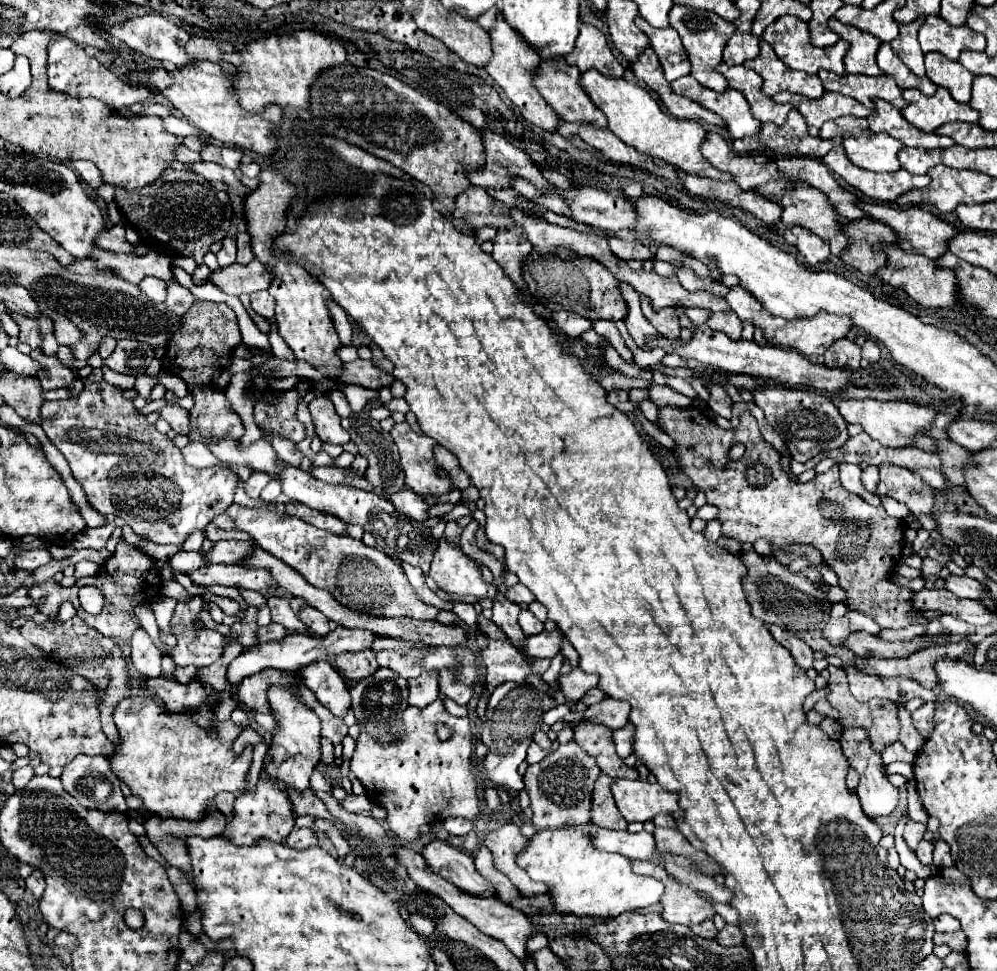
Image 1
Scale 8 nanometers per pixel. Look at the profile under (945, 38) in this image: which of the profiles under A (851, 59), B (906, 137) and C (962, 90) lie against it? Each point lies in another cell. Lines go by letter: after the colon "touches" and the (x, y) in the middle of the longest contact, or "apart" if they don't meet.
A: apart
B: apart
C: touches (941, 54)

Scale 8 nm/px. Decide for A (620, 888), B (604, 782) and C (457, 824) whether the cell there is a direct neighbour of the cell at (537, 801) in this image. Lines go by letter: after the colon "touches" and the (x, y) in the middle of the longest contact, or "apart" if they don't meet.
A: touches (560, 828)
B: touches (591, 796)
C: apart

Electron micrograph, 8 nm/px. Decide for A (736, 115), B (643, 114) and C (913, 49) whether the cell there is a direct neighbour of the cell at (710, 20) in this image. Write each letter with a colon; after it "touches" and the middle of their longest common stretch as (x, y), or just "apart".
A: touches (705, 86)
B: apart
C: apart

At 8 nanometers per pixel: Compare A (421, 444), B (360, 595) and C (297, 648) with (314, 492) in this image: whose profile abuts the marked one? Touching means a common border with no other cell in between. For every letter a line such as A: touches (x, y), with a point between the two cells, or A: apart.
A: apart
B: touches (387, 554)
C: apart

